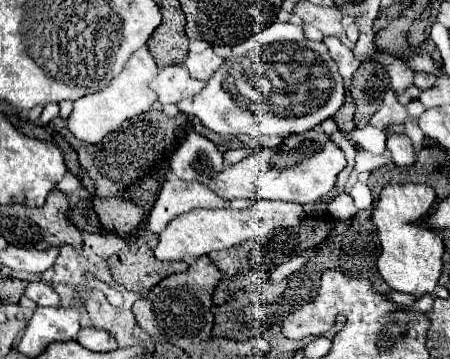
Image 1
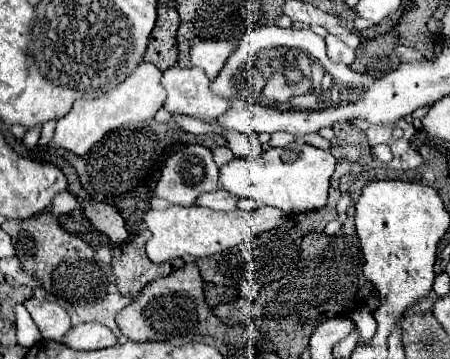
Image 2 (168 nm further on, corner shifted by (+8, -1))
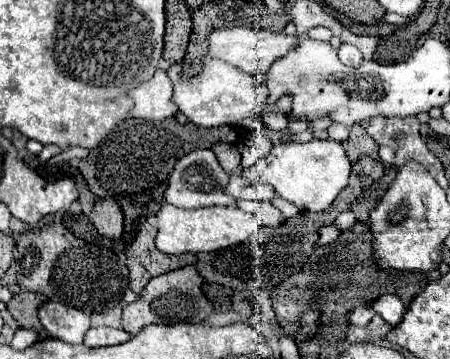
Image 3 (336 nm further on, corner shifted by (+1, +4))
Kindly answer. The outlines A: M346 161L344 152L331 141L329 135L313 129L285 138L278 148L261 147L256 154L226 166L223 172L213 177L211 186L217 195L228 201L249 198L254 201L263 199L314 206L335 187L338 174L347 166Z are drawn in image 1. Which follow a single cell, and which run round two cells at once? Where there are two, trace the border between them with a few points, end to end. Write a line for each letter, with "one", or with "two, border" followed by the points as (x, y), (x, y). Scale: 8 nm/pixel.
A: one

